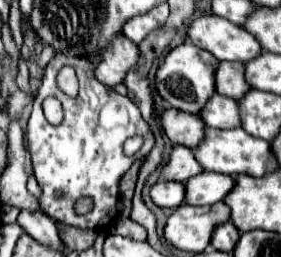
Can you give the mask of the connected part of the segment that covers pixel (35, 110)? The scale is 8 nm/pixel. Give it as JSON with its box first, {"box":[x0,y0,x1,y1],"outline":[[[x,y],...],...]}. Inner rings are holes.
{"box":[26,55,154,229],"outline":[[[56,55],[48,65],[46,65],[46,71],[44,71],[44,77],[42,77],[42,85],[38,89],[38,95],[34,99],[34,107],[32,107],[32,113],[30,113],[30,119],[28,119],[28,127],[26,127],[26,149],[30,153],[30,159],[32,159],[32,167],[34,167],[34,175],[36,175],[36,181],[38,185],[42,187],[42,197],[40,197],[40,209],[52,217],[54,221],[62,221],[62,223],[68,223],[68,225],[74,225],[74,227],[80,227],[80,229],[106,229],[116,217],[118,217],[118,211],[116,211],[116,201],[118,201],[118,181],[120,177],[128,171],[128,167],[136,161],[136,159],[142,159],[146,157],[146,153],[152,149],[154,145],[154,137],[146,125],[146,121],[142,119],[138,107],[124,95],[118,95],[116,91],[112,91],[110,87],[104,87],[102,83],[96,81],[94,77],[94,63],[96,59],[94,57],[66,57],[66,55]],[[64,65],[70,65],[74,67],[76,75],[78,75],[78,83],[80,83],[80,91],[76,97],[68,97],[64,91],[58,89],[58,83],[56,83],[56,75],[58,71],[64,67]],[[46,97],[56,97],[60,103],[62,103],[62,109],[64,109],[64,119],[60,125],[50,125],[42,113],[42,101]],[[134,135],[142,135],[144,139],[144,145],[142,149],[128,157],[124,153],[124,141],[128,137],[134,137]],[[82,197],[88,197],[94,201],[94,209],[86,215],[78,215],[76,213],[76,201],[82,199]]]}

